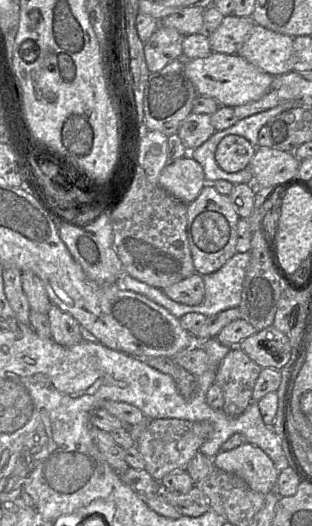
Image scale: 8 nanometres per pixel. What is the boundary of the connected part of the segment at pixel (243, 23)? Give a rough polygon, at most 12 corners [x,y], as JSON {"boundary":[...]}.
{"boundary":[[225,16],[208,34],[211,51],[237,54],[255,24]]}

